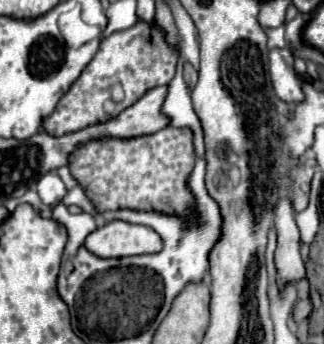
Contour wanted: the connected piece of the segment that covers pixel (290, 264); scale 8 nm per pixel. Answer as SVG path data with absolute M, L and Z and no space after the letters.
M287 196L279 200L275 228L277 228L277 250L275 250L277 286L283 290L285 286L305 278L305 264L299 254L299 228L293 220L291 200Z

